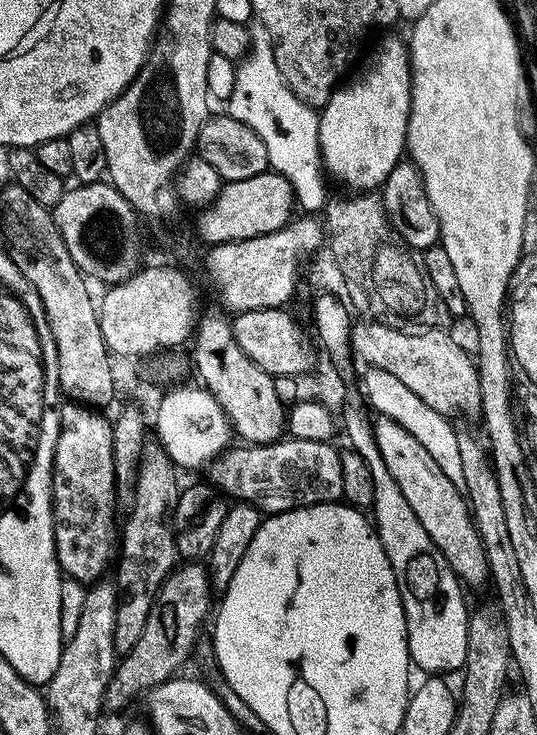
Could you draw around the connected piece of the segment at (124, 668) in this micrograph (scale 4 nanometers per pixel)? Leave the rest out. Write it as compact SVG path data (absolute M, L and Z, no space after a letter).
M188 562L177 567L164 581L158 592L158 622L149 624L131 652L119 661L116 675L108 685L104 703L109 713L130 707L132 700L138 699L140 695L141 699L149 690L181 675L180 667L187 662L196 644L196 635L208 616L208 607L212 604L212 588L214 584L209 569L200 562Z

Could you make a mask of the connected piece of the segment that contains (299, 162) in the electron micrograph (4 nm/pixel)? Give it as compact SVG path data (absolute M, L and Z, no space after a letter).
M262 38L253 43L252 51L239 61L236 70L236 85L231 100L226 104L227 115L245 124L262 142L273 165L288 164L286 175L296 185L310 204L317 202L323 192L322 153L320 151L321 113L311 104L299 100L292 87L282 78L278 70L276 50L272 41Z

